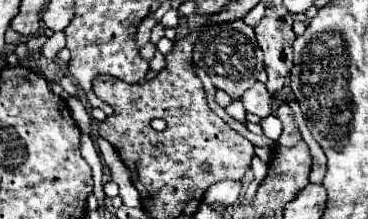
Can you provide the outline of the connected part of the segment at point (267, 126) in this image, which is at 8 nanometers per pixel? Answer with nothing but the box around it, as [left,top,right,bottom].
[262,114,282,140]

